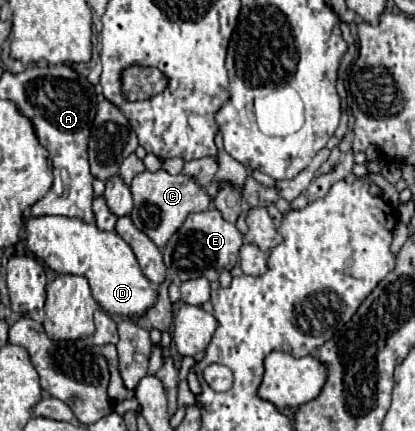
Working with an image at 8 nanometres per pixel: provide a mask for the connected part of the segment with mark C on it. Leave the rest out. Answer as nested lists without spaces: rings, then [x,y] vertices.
[[[165,169],[159,171],[143,171],[139,175],[135,175],[133,183],[131,183],[131,193],[133,193],[133,211],[129,213],[133,225],[143,231],[147,237],[151,237],[151,241],[163,249],[165,243],[169,241],[169,237],[181,227],[181,223],[185,221],[185,217],[189,213],[197,213],[197,211],[205,211],[211,207],[213,197],[195,181],[195,177],[191,175],[169,175]]]

